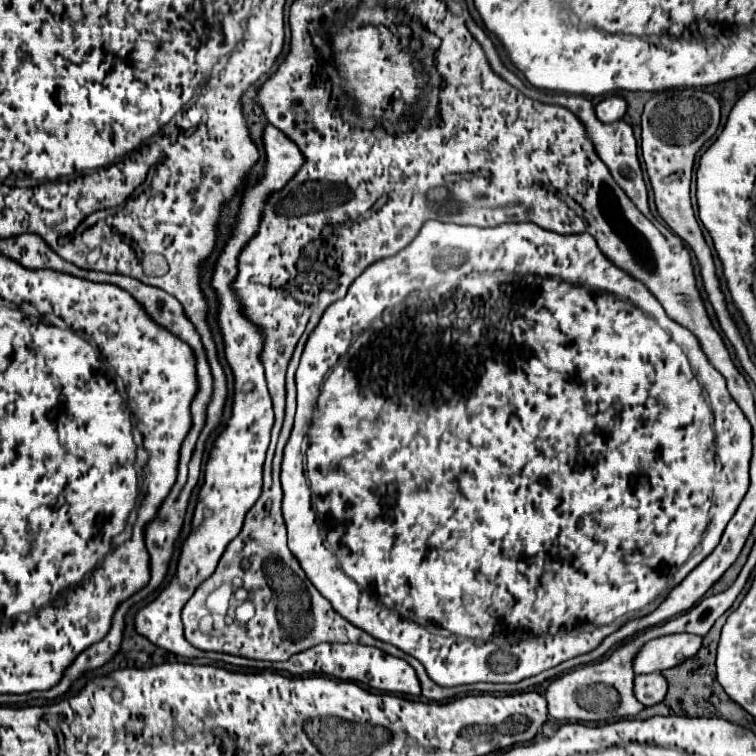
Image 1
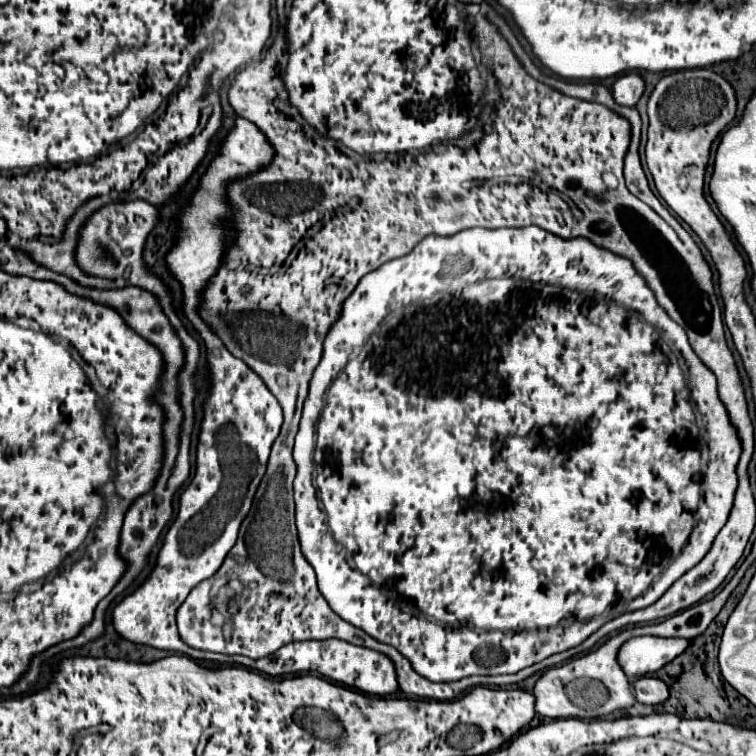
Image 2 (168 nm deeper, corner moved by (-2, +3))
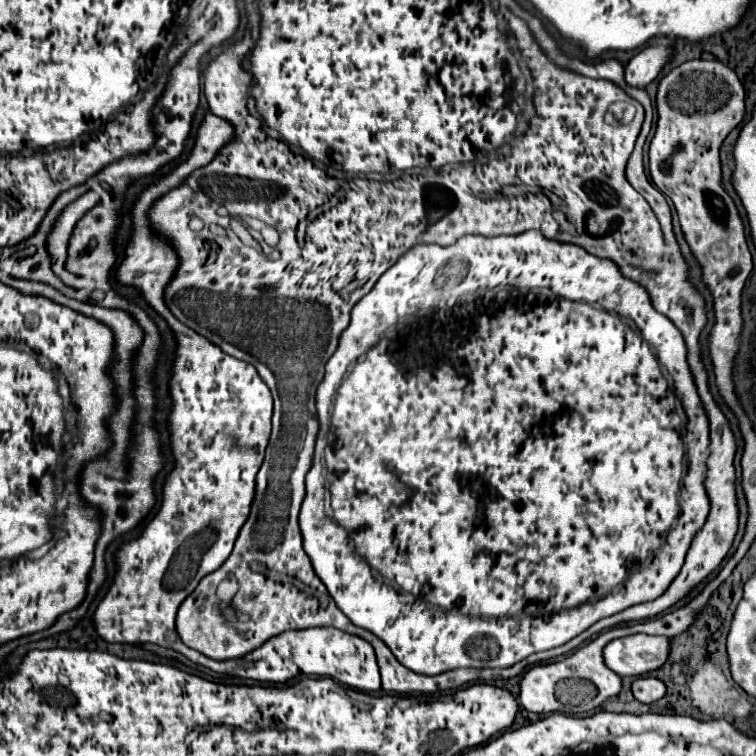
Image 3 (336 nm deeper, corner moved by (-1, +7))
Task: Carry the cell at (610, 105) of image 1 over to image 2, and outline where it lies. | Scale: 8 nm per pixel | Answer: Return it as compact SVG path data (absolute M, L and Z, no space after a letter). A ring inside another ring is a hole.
M639 72L623 74L613 84L613 96L615 96L617 104L623 104L623 106L635 106L637 100L641 98L643 90L645 90L645 80Z

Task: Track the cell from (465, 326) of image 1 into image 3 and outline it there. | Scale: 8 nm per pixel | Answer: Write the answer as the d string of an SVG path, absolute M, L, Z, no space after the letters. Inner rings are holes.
M526 230L518 236L496 238L466 234L452 246L420 244L402 254L398 262L380 276L374 288L352 308L352 320L342 332L338 348L328 360L326 374L318 384L316 410L320 428L312 468L306 474L306 498L300 508L304 550L312 560L316 576L324 582L330 596L352 624L376 634L392 654L416 674L434 676L454 668L508 668L530 654L566 644L590 628L590 624L606 616L662 596L680 574L686 552L710 514L710 498L704 488L710 428L706 410L702 408L702 400L698 400L698 390L694 388L690 364L686 364L686 344L682 334L674 324L670 324L670 320L666 320L666 316L654 310L646 288L626 280L612 260L590 256L576 244L546 240L546 236L534 230ZM624 320L630 320L636 328ZM372 344L374 348L370 348ZM368 348L370 352L366 352ZM360 356L364 358L360 360ZM354 360L358 362L354 364ZM346 364L350 364L350 368L354 364L350 374L346 374ZM662 366L672 374L676 392L670 388ZM676 394L688 414L688 436L684 436L684 442L684 426L676 408ZM684 446L688 452L688 472L682 478ZM324 472L330 482L332 520L324 512ZM338 526L346 528L350 534L352 548L348 548L348 534ZM404 592L410 592L414 600Z

